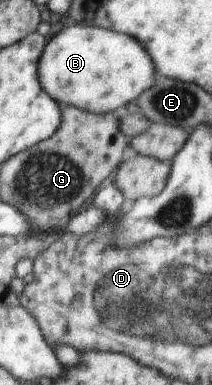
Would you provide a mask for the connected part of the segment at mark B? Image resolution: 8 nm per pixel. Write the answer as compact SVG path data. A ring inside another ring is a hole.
M80 23L52 37L40 63L42 87L62 107L71 105L95 114L124 110L130 101L136 101L142 92L150 89L154 75L156 67L138 39Z

